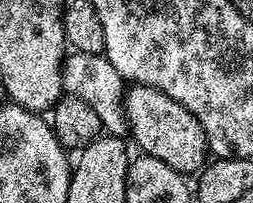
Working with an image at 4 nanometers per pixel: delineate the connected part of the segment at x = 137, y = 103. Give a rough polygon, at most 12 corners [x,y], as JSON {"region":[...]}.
{"region":[[144,85],[125,93],[128,134],[181,175],[210,158],[203,125]]}

